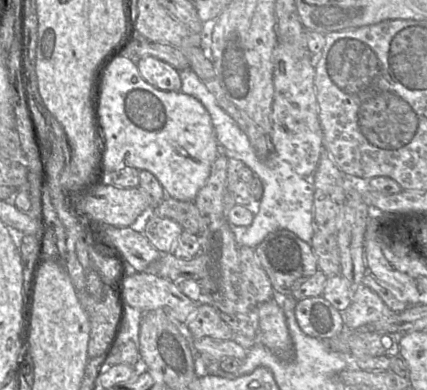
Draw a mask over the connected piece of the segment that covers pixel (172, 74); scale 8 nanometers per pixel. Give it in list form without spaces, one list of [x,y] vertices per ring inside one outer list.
[[[142,57],[137,63],[141,77],[150,85],[162,91],[180,91],[179,71],[154,57]]]

